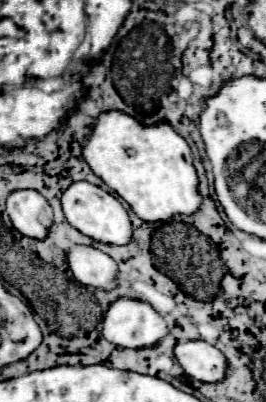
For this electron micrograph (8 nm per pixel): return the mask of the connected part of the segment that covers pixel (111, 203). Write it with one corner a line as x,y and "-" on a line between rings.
76,181
62,193
62,211
68,219
68,223
82,231
84,235
90,235
92,239
100,243
114,243
114,245
126,245
132,239
132,227
126,209
122,203
108,191
104,191
98,185
92,185
88,181

